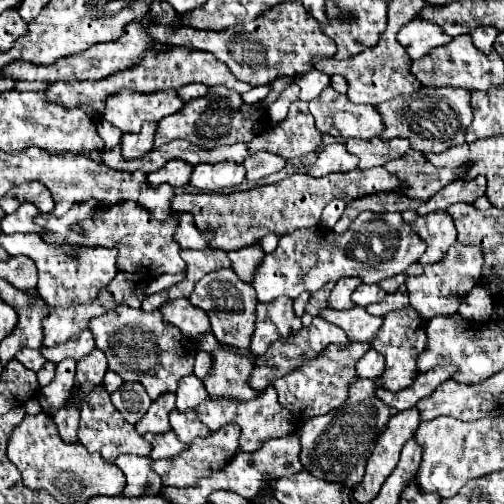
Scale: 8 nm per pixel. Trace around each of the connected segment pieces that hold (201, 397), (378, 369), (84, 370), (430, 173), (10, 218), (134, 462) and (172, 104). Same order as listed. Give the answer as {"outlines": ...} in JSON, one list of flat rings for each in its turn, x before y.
{"outlines":[[[188,375,188,377,184,377,184,381,180,381,180,389,176,391,176,397,178,397,176,405,182,413,186,413,190,409,196,411,202,401,210,399,204,389,204,383,196,375]],[[368,349,366,355,356,363,356,373,362,379,378,379,385,369,385,359,376,349]],[[94,349,84,361,78,363,76,367,76,385,74,391,80,395,88,395,94,387,98,387,104,379,104,373,108,371,108,361,100,349]],[[410,149,398,159,390,159,384,165,388,173,392,173,400,181,400,193,426,201,430,195,438,193,446,183,464,177,472,165,462,165,456,169,440,169,434,167,424,153]],[[20,205,16,213,10,213,2,221,2,231,4,233,44,233,44,229,34,221,34,217,40,211,34,205]],[[120,455,116,459,116,465,126,475,126,487,124,495,128,497,142,497,142,495,158,495,162,491,162,479,160,475,150,467,150,457,138,457,138,455]],[[116,93,116,97,108,99,104,119,112,125,116,125,122,133,138,133,142,123,152,121,158,123,162,117,172,115,184,107,184,101,176,93]]]}

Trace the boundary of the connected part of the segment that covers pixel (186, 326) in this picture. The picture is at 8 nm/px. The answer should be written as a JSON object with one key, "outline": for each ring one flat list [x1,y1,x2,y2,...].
{"outline":[[188,299,168,301,160,307,160,311,164,315,164,321,178,327,182,337,190,339,194,343,200,343,202,337,212,331,208,313,204,313,204,309,194,307]]}

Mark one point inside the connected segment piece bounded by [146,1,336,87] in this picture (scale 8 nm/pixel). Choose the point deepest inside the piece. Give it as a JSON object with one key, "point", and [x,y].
{"point":[283,42]}

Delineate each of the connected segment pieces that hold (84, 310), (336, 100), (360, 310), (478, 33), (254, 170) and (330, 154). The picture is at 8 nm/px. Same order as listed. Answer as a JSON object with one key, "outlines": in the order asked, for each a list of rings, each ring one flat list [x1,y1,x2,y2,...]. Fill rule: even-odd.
{"outlines":[[[72,305,68,309,52,309,42,321,44,327,44,347,56,347,66,343,72,335,88,329,90,319,98,315,100,307,94,305]],[[326,87,320,97,310,101,310,113,324,135,372,139,384,131,376,105,356,105,332,87]],[[352,307,348,311,324,309,320,313,320,317,338,325,340,329,344,329,348,333,348,337,352,341,360,341,360,343,372,343,372,339,376,337,376,333,380,331,382,321,384,321,382,317,374,317,374,315,366,313,364,307]],[[476,27,470,31,470,37,478,49,484,49,484,53,488,53,488,49,492,49,496,33,498,29,492,29,492,27]],[[260,151,260,153,250,155,242,165,246,167,246,179,248,181,258,181,258,179,268,177,276,171,282,171,284,165,286,165,286,159,276,157,268,151]],[[334,143,334,145,326,145,320,151,320,157,316,159,316,163,310,167,310,175,312,177,322,177,334,171,352,171,358,167,358,157,346,151,344,143]]]}

